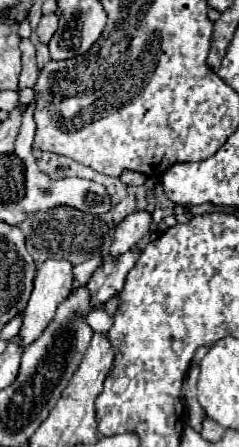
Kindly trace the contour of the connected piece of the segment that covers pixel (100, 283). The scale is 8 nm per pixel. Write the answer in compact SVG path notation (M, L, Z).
M134 250L118 256L118 258L110 258L104 256L102 266L94 272L94 276L88 280L88 288L92 294L92 304L96 308L100 308L110 296L120 294L126 274L132 270L132 266L136 264L138 254Z

